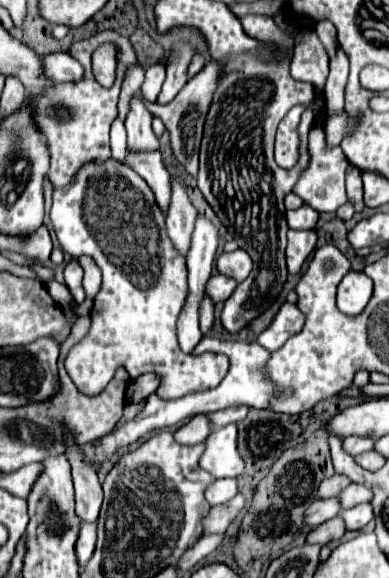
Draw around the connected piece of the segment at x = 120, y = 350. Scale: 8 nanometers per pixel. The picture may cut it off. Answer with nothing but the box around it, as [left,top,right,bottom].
[51,159,229,400]

